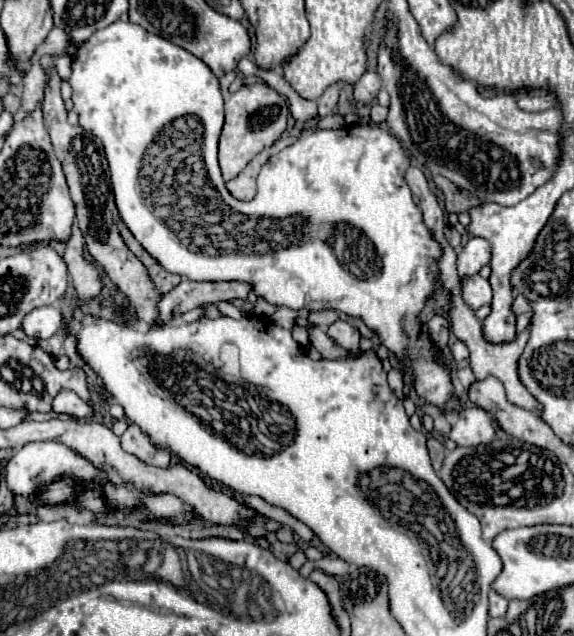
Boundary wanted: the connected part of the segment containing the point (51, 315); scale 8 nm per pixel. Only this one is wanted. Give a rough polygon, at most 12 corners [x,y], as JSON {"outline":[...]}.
{"outline":[[56,306],[36,308],[22,320],[34,340],[54,336],[62,326]]}

